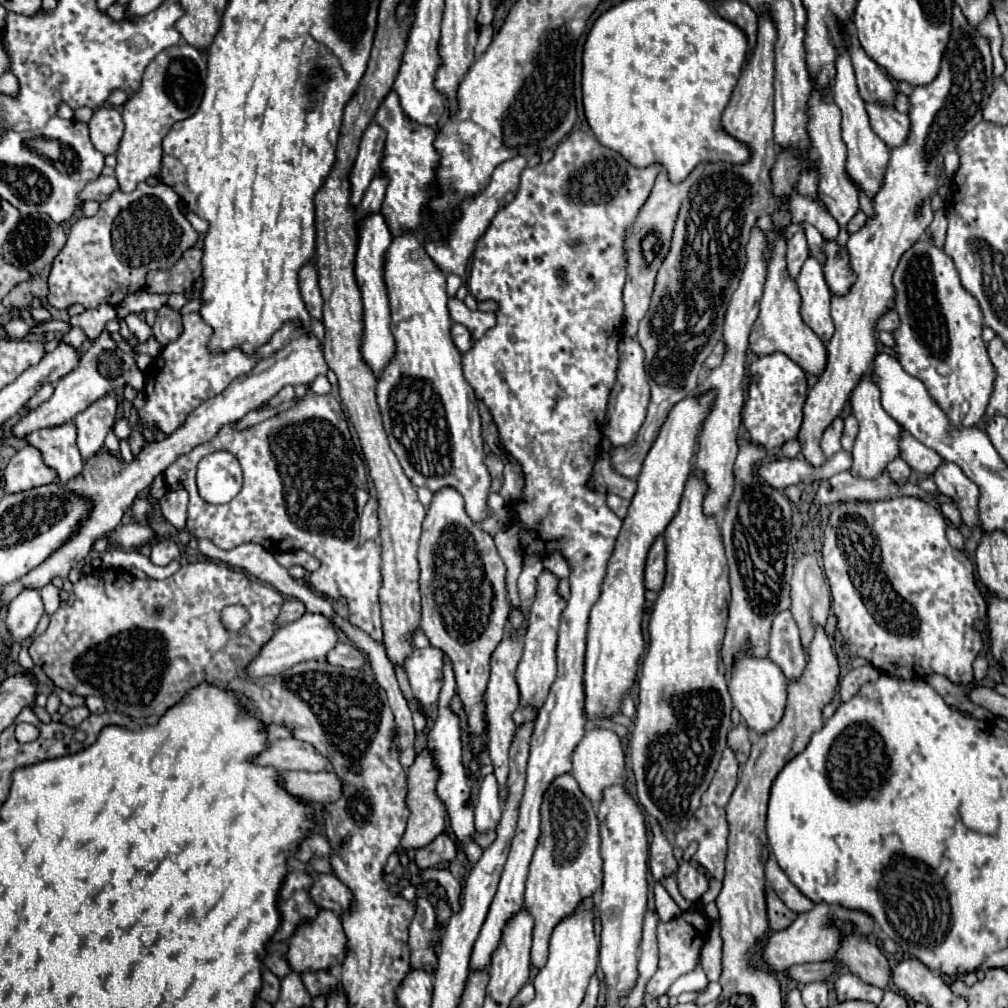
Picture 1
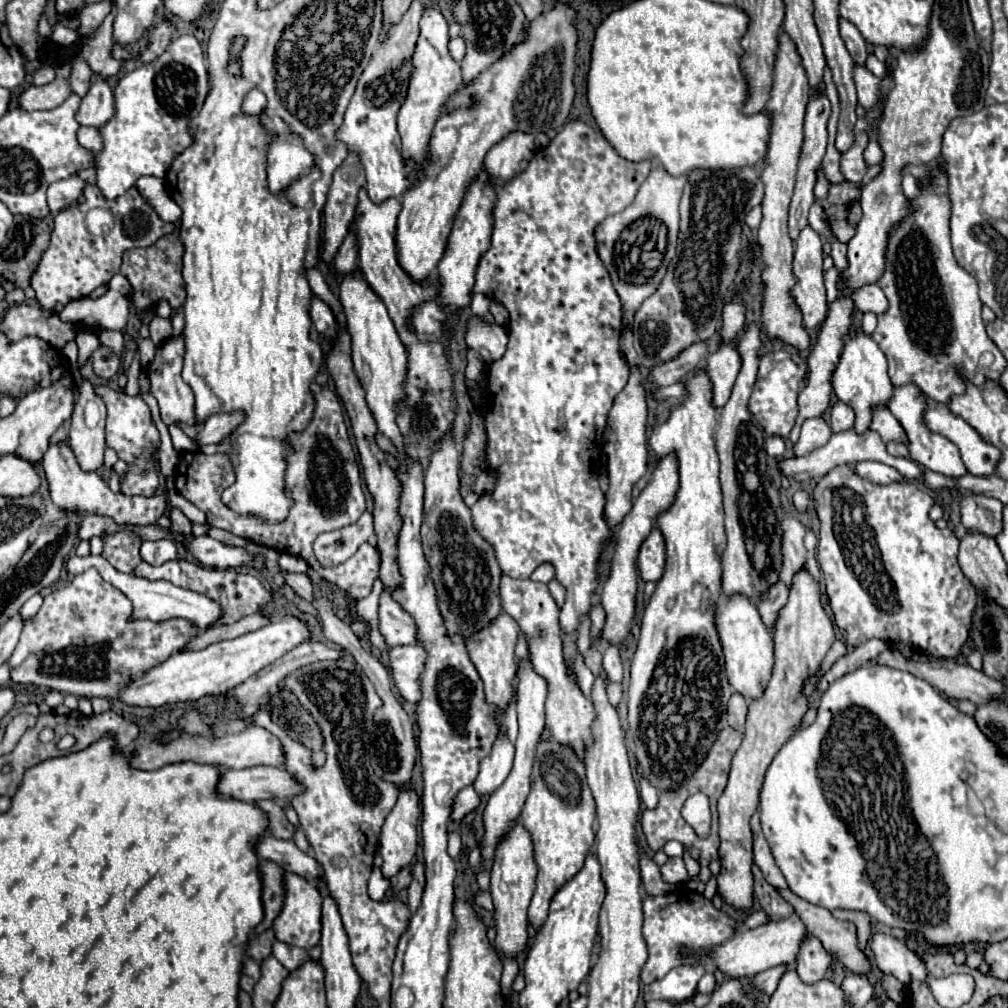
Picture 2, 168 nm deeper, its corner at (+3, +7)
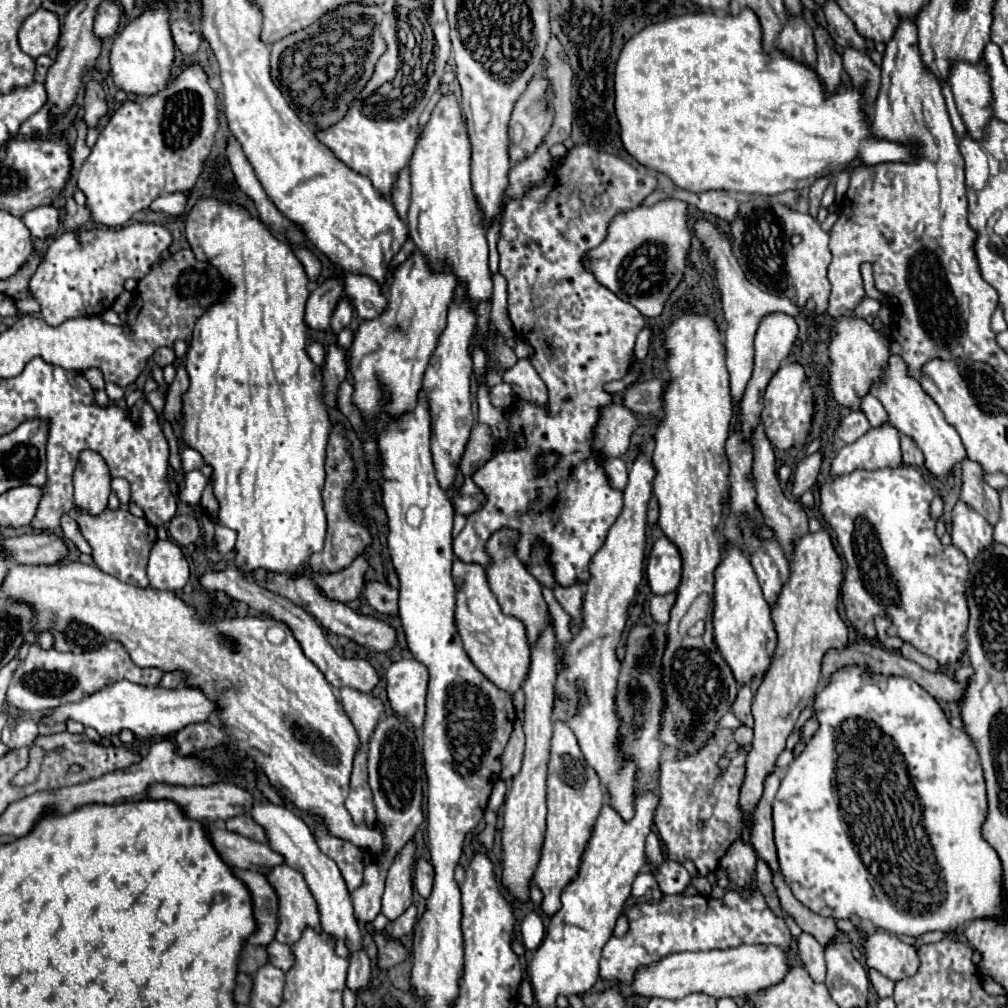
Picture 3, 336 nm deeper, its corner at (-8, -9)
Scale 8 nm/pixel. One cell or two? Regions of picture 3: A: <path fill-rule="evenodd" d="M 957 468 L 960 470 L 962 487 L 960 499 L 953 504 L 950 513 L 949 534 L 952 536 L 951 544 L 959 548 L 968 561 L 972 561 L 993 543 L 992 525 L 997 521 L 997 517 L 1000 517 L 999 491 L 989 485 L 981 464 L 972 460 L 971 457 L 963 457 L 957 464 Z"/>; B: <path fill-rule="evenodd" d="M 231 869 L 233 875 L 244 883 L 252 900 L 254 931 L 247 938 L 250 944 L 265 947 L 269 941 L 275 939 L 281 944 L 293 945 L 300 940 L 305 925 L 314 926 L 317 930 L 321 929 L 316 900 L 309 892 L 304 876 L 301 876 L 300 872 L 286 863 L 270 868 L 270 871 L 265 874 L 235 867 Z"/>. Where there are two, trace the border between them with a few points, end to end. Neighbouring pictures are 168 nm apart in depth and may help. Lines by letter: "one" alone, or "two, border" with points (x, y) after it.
A: two, border (960, 499), (973, 507), (991, 525)
B: two, border (265, 874), (269, 885), (277, 897), (275, 938)

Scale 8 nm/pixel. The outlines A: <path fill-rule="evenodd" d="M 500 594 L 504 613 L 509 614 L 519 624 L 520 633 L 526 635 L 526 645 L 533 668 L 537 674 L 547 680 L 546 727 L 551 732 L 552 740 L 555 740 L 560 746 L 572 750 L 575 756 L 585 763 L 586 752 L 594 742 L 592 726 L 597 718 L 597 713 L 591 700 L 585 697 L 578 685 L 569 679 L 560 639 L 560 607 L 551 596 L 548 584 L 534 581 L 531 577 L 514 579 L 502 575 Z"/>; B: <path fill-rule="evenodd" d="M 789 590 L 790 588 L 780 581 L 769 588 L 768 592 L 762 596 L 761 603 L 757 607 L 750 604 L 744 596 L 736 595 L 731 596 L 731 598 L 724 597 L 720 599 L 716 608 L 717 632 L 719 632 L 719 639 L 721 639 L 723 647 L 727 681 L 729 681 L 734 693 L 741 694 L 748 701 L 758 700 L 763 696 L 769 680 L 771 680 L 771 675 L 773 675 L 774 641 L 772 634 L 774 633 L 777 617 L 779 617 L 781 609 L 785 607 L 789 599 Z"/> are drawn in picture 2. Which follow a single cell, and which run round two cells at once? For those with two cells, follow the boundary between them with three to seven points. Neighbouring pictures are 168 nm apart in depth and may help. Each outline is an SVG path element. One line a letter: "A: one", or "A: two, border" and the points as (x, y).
A: one
B: two, border (757, 607), (756, 609), (761, 620), (771, 634)

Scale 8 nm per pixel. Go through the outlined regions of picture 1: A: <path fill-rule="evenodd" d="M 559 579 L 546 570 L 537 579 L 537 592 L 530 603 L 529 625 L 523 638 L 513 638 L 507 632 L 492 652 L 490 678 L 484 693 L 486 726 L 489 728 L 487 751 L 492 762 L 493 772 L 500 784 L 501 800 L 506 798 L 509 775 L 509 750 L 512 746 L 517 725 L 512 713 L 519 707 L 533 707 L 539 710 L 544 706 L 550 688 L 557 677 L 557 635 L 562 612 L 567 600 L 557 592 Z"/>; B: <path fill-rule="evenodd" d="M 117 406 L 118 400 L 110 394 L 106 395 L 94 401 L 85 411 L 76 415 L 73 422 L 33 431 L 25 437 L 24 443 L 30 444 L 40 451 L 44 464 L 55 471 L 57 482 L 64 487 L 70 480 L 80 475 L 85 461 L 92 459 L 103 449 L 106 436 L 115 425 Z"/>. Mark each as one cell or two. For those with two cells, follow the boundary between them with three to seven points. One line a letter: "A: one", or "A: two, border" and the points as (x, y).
A: two, border (521, 638), (522, 651), (514, 673), (519, 692), (519, 703), (521, 705)
B: two, border (73, 422), (76, 431), (76, 446), (79, 455), (84, 461)

